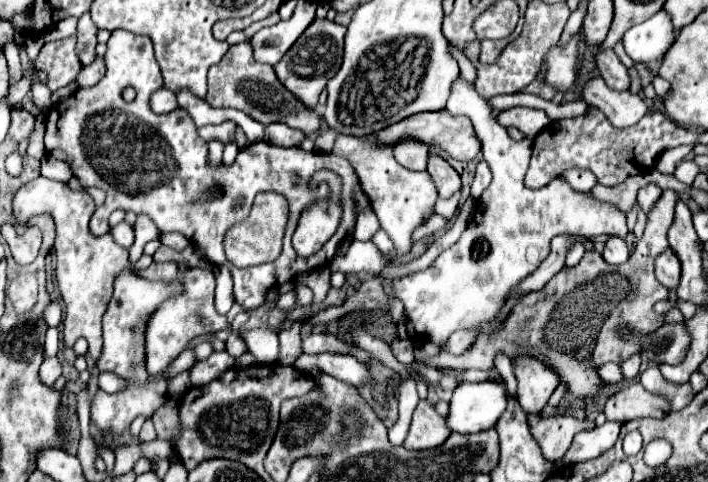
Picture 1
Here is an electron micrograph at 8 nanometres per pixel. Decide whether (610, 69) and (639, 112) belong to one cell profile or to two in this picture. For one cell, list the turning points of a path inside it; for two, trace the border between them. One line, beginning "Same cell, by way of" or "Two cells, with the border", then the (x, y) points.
Two cells, with the border (601, 75), (601, 78), (605, 80), (609, 88), (618, 91), (625, 91), (629, 89)

